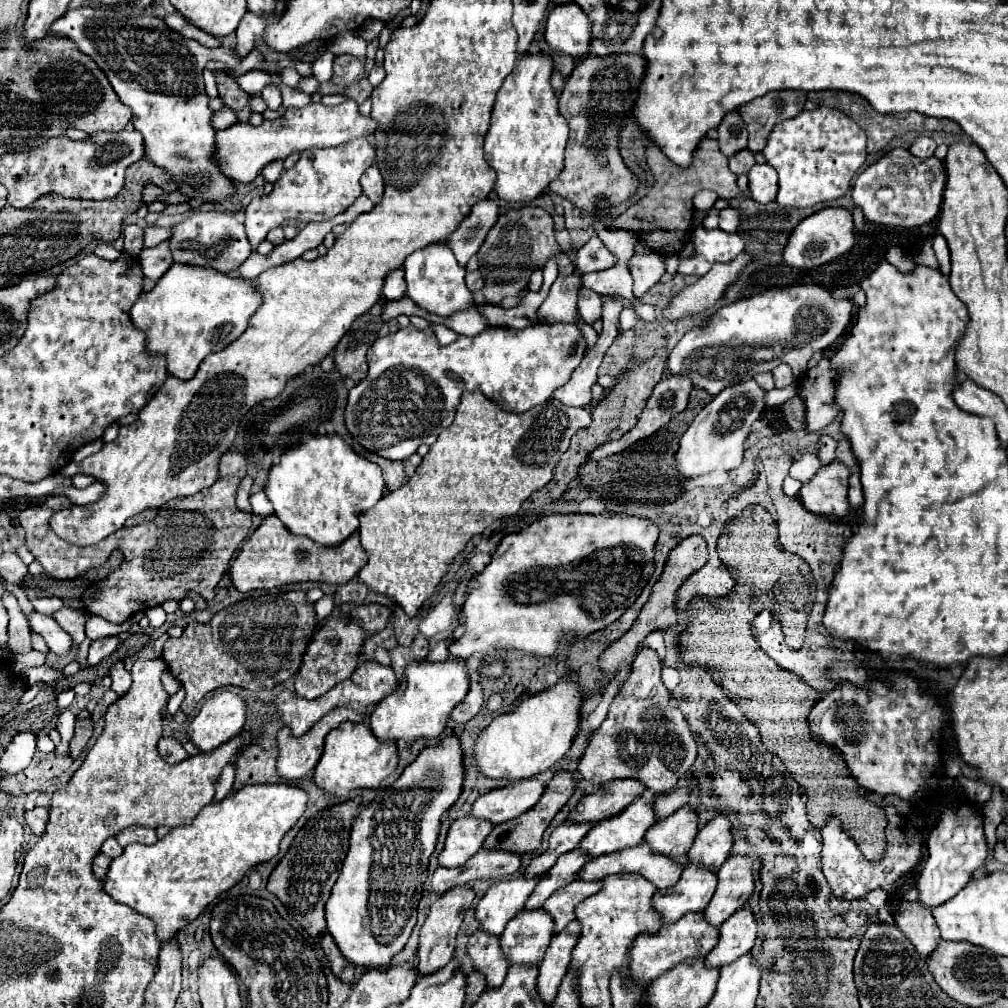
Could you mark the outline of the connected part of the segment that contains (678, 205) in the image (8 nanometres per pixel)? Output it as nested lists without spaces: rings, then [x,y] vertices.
[[[704,137],[700,141],[700,145],[696,147],[696,153],[692,157],[692,165],[680,169],[678,165],[672,165],[672,161],[668,161],[668,157],[664,157],[664,151],[660,151],[660,147],[648,139],[646,143],[646,161],[650,171],[654,173],[654,189],[636,201],[636,205],[628,207],[628,211],[620,217],[616,217],[608,227],[610,229],[628,229],[634,233],[642,233],[642,231],[690,231],[692,229],[692,215],[694,215],[694,207],[692,207],[692,197],[702,191],[702,189],[712,189],[718,193],[718,197],[726,197],[732,199],[738,195],[738,187],[736,187],[736,175],[728,169],[728,157],[724,157],[724,153],[718,149],[718,143]]]

